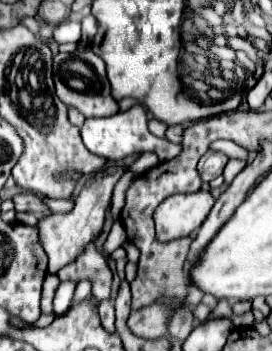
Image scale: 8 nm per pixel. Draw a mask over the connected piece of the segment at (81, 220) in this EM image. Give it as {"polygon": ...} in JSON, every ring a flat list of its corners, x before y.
{"polygon":[[110,166,98,174,94,174,84,186,82,192,76,198,76,206,70,214,52,214,48,218,42,218,38,222,40,228,40,238,42,238,42,246,50,258,48,262,48,272,50,274,58,274,58,270,62,266,68,266,68,262,74,262,82,252,84,246,92,244,104,226,106,220,106,212,112,206,112,192,116,182,120,180,120,176,126,172,124,166]]}

